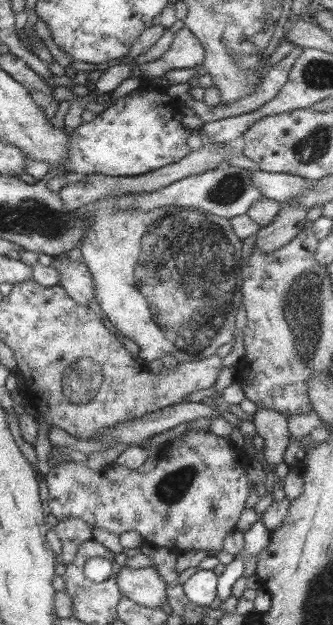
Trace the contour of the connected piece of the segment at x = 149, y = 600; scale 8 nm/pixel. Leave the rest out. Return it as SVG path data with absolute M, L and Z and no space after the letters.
M121 567L116 583L121 595L139 606L158 609L167 602L166 588L169 586L154 567Z

